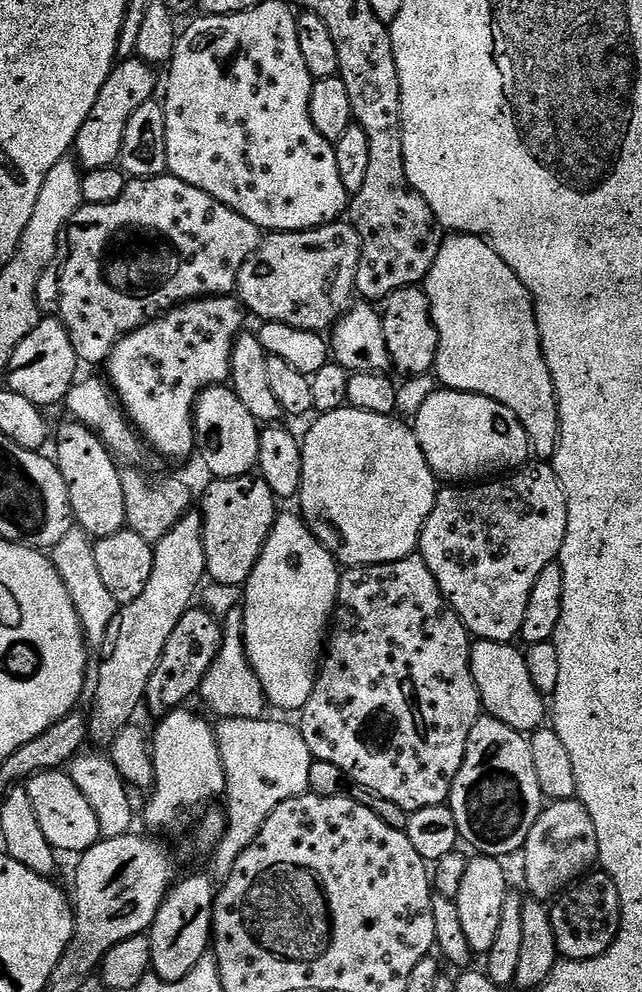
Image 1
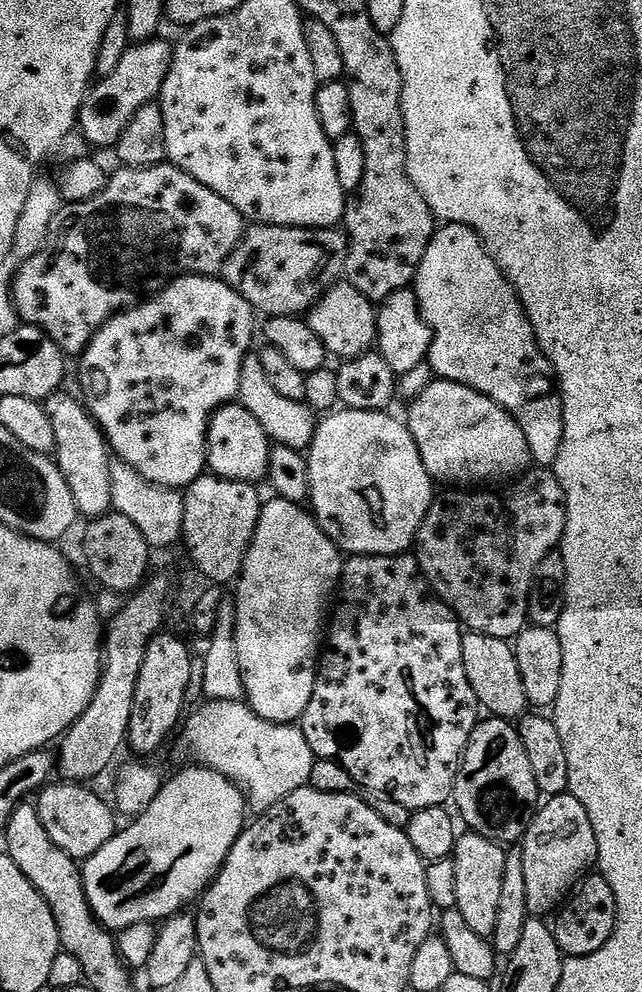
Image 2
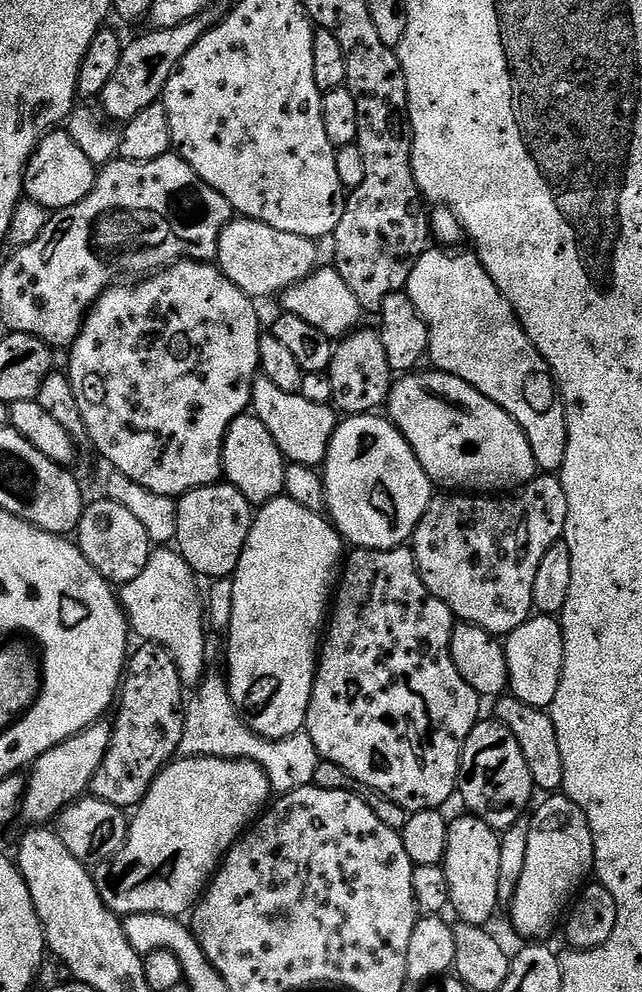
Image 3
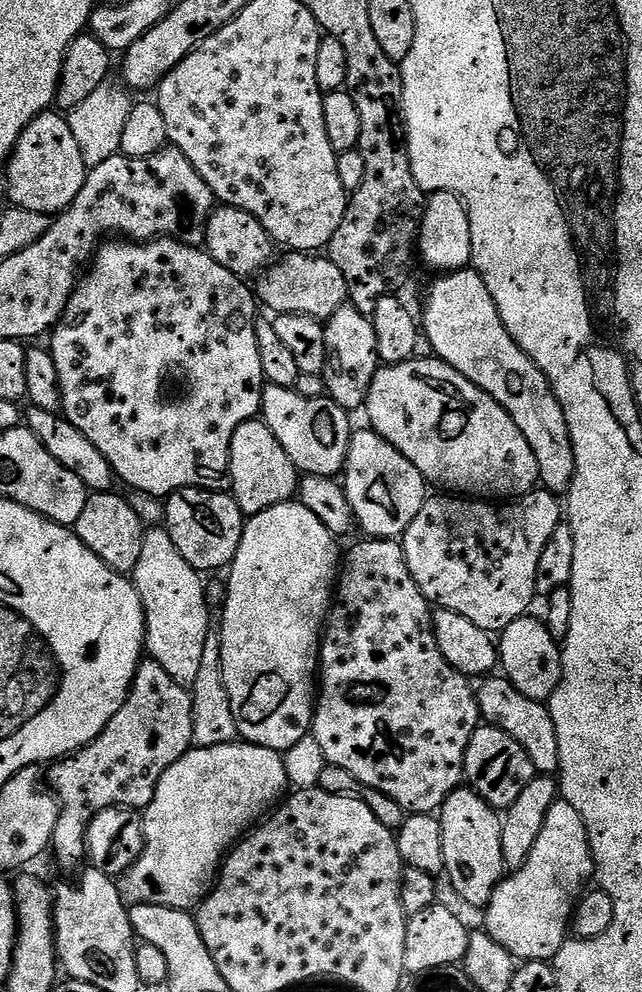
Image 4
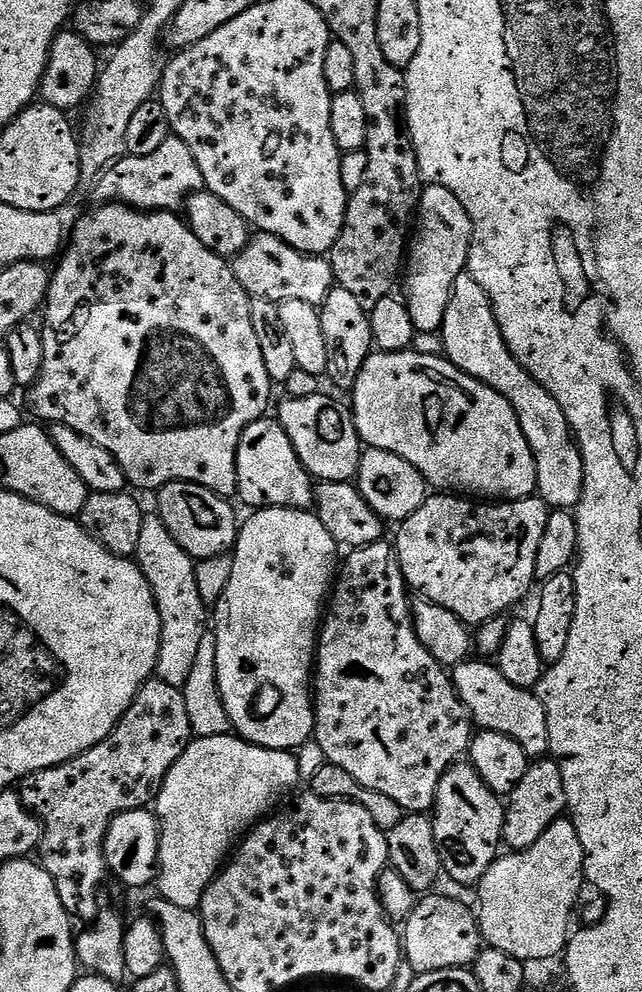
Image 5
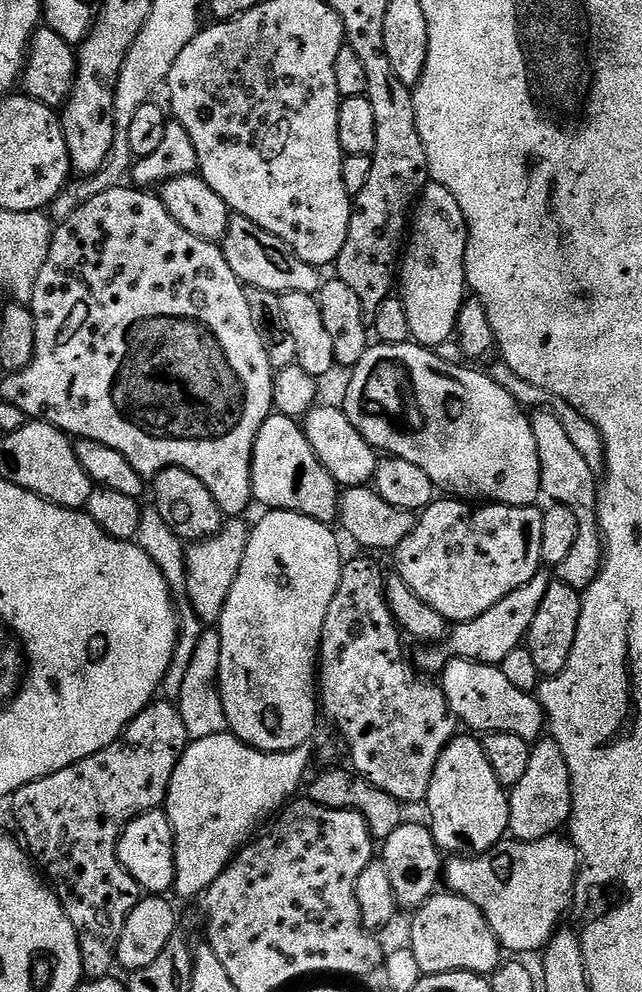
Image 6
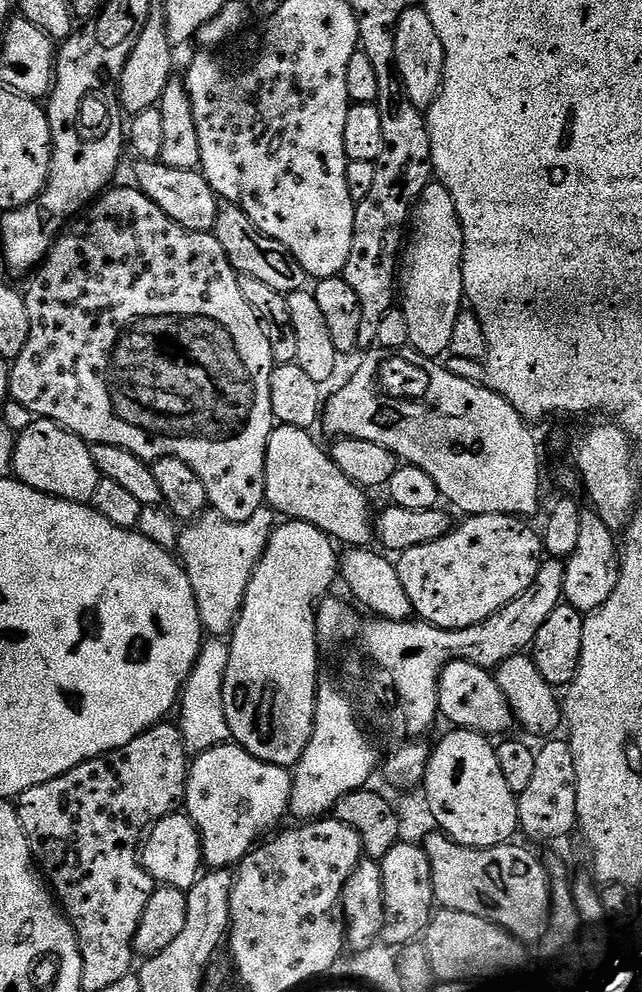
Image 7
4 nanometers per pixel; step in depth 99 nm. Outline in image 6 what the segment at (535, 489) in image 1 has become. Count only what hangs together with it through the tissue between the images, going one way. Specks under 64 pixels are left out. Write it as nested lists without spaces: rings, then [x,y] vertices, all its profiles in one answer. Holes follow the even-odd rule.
[[[459,498],[433,499],[432,503],[419,513],[416,529],[412,531],[410,538],[406,538],[406,542],[402,542],[394,549],[394,557],[396,556],[395,575],[399,576],[402,582],[406,582],[406,586],[410,586],[410,590],[414,590],[414,594],[418,598],[422,598],[422,602],[426,602],[426,606],[430,606],[430,610],[442,614],[444,620],[451,622],[453,625],[464,624],[467,620],[478,618],[478,614],[486,614],[486,610],[490,610],[490,606],[502,602],[502,598],[506,598],[511,592],[518,590],[518,586],[526,586],[526,582],[530,582],[534,578],[534,574],[541,571],[542,561],[540,555],[542,554],[543,517],[543,511],[536,506],[511,508],[505,504],[490,503],[477,506],[475,503],[465,502]]]

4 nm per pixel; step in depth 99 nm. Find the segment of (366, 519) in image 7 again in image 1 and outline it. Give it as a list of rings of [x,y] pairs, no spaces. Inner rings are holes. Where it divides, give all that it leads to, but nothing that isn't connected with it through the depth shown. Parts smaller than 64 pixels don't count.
[[[228,386],[208,388],[196,399],[196,410],[192,418],[192,426],[196,429],[195,451],[200,452],[204,464],[213,473],[215,479],[238,478],[247,476],[258,465],[258,442],[261,425],[242,406],[238,394]]]

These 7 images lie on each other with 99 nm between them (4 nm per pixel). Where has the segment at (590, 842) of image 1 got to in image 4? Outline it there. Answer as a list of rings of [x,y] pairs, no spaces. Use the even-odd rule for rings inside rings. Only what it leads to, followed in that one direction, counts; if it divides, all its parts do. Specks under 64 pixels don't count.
[[[563,798],[557,799],[556,804],[550,806],[550,814],[546,814],[542,834],[538,834],[538,842],[534,842],[528,861],[505,875],[492,891],[483,913],[483,927],[492,935],[494,942],[498,942],[498,946],[506,946],[517,961],[550,962],[569,939],[572,911],[582,895],[584,879],[590,876],[593,868],[592,848],[578,810]]]

